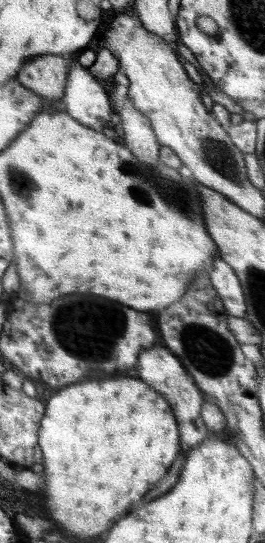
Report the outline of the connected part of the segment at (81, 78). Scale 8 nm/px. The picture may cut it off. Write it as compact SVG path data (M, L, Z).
M69 62L69 75L65 86L65 95L62 102L66 103L67 114L74 120L81 122L88 128L96 128L96 131L102 132L104 127L110 124L111 100L108 92L98 83L88 69L78 62Z

